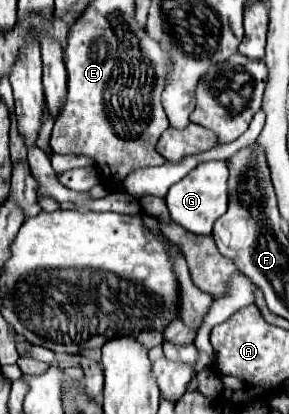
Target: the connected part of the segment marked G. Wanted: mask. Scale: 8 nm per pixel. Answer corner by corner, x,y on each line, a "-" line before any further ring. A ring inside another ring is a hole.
224,160
200,162
188,176
170,186
166,196
166,206
176,224
194,234
212,234
216,218
220,218
228,208
228,166

